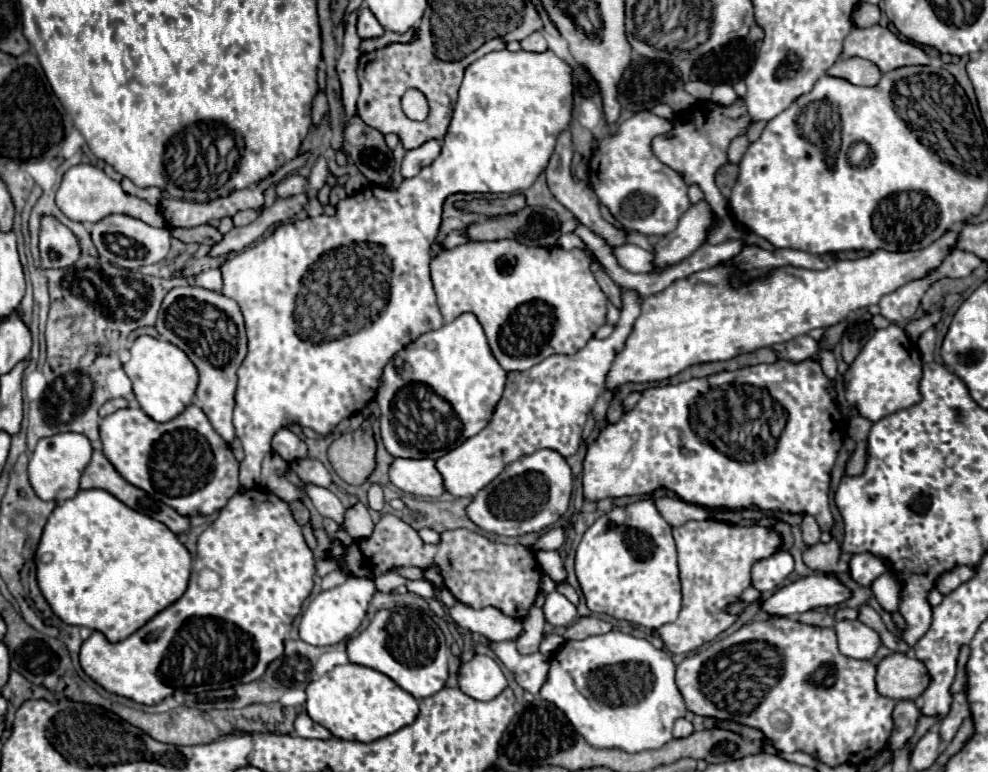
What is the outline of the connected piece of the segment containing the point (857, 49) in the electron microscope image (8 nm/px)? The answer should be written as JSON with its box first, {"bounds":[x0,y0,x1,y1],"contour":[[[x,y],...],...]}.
{"bounds":[844,26,930,72],"contour":[[[854,26],[852,32],[844,40],[844,58],[864,58],[874,62],[882,72],[890,72],[902,66],[914,64],[930,64],[926,52],[910,42],[902,42],[896,34],[882,26],[868,26],[858,28]]]}

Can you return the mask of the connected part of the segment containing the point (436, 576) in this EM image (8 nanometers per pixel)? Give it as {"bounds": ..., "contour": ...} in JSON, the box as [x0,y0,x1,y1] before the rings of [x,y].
{"bounds":[422,566,445,589],"contour":[[[437,566],[424,568],[424,570],[422,570],[422,578],[424,578],[426,582],[430,582],[430,584],[436,585],[439,588],[443,589],[445,587],[439,568]]]}

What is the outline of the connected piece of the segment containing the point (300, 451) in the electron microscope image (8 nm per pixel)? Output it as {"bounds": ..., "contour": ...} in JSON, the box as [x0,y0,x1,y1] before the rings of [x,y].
{"bounds":[272,428,308,464],"contour":[[[280,428],[276,434],[274,434],[274,440],[272,440],[272,450],[276,454],[280,454],[282,460],[286,460],[288,464],[298,460],[298,458],[308,458],[308,448],[306,444],[296,436],[292,434],[288,428]]]}

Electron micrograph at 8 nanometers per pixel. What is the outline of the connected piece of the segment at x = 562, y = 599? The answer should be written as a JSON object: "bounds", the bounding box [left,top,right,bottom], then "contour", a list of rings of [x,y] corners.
{"bounds":[540,572,576,626],"contour":[[[542,572],[540,592],[546,596],[546,602],[542,606],[546,622],[550,622],[552,626],[568,626],[576,618],[576,606],[566,596],[562,596],[556,588],[558,582],[550,580],[550,576]]]}

